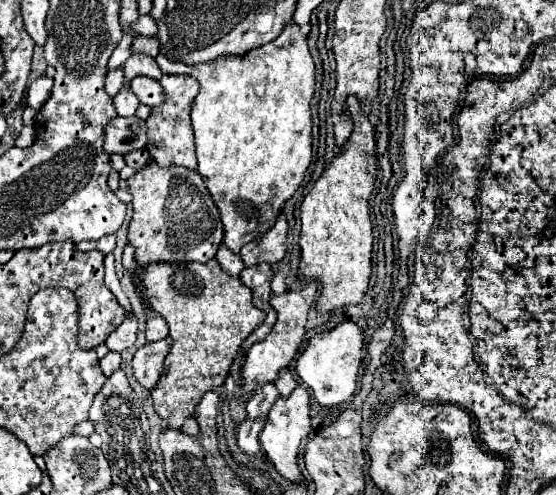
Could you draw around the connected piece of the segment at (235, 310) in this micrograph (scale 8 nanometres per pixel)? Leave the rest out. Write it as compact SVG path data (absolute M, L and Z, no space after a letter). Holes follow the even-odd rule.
M211 259L205 265L197 261L157 261L139 269L143 299L153 313L159 313L167 321L169 337L173 339L171 351L165 357L163 377L151 391L153 405L169 427L181 429L187 435L199 433L197 421L193 419L193 409L201 401L203 393L223 385L241 343L243 349L249 349L253 343L263 341L271 333L277 319L269 305L273 277L271 265L259 263L245 267L239 277L227 275L217 259ZM257 275L263 277L261 283L255 283ZM259 309L267 313L267 319Z

